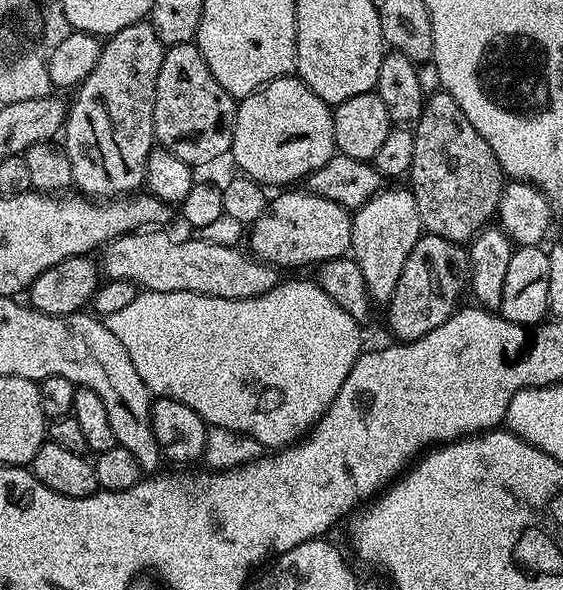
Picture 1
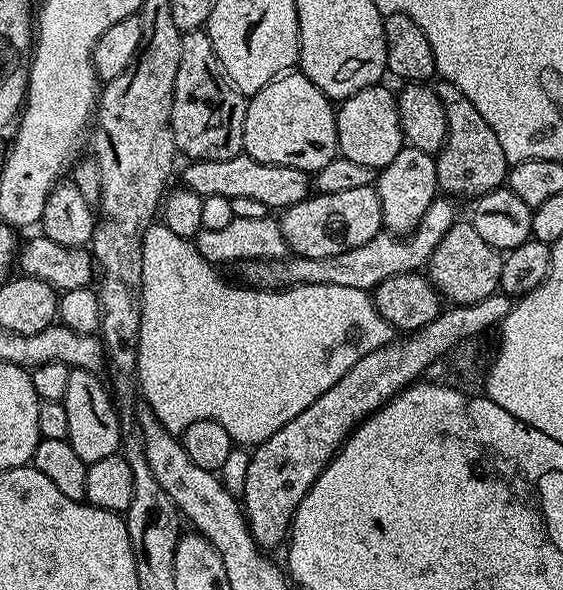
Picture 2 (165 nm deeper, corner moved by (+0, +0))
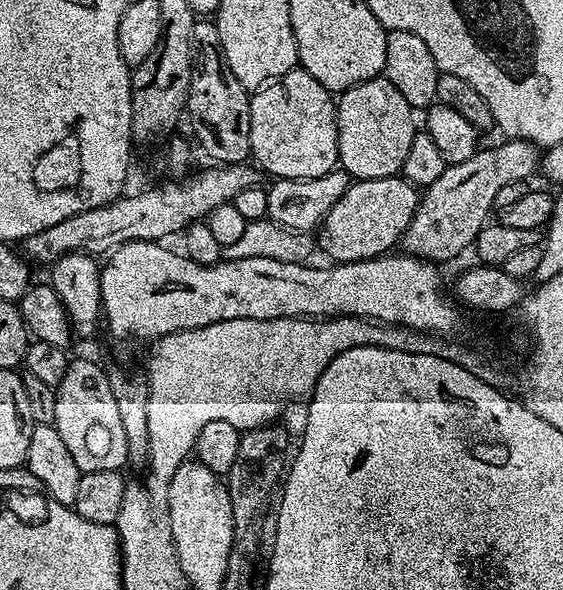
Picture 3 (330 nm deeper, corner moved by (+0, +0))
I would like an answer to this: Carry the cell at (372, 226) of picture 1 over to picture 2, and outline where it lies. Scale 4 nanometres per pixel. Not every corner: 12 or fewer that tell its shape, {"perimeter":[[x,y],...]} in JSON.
{"perimeter":[[411,146],[379,169],[383,227],[411,234],[438,196],[435,155]]}

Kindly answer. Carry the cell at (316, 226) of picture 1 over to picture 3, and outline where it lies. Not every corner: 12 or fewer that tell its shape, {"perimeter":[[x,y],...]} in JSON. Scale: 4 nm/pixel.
{"perimeter":[[403,175],[349,183],[318,248],[349,264],[391,253],[420,205]]}

